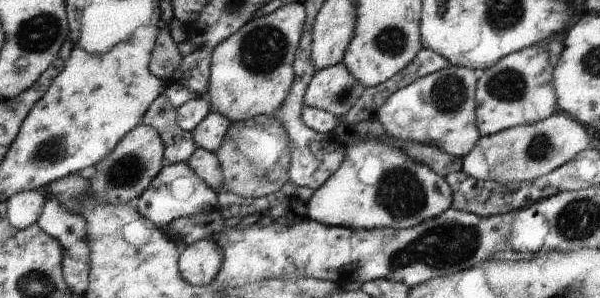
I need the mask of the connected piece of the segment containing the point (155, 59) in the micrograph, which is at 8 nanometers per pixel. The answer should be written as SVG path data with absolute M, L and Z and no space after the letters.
M162 24L149 63L151 74L167 84L170 83L176 68L183 61L178 44L174 43L170 31L168 24Z

